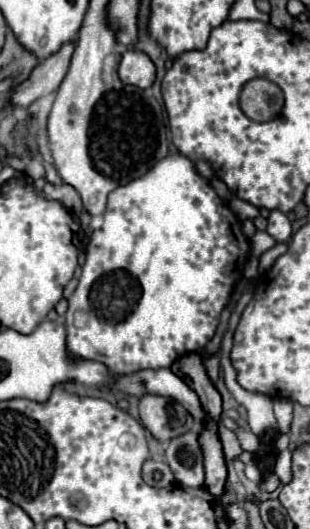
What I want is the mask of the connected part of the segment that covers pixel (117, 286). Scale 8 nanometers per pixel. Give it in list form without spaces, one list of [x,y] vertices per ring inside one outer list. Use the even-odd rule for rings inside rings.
[[[181,152],[177,154],[167,154],[163,160],[159,160],[149,172],[145,172],[141,178],[135,178],[127,182],[125,186],[115,188],[109,194],[107,210],[103,214],[103,224],[91,234],[91,240],[87,244],[87,260],[83,264],[83,274],[79,278],[79,284],[69,298],[69,310],[67,310],[67,346],[71,356],[87,358],[87,360],[99,360],[109,366],[111,372],[117,374],[131,374],[135,370],[145,370],[145,368],[169,368],[177,358],[189,354],[189,352],[201,352],[205,344],[215,336],[219,316],[223,308],[227,306],[231,292],[237,282],[237,264],[245,262],[249,258],[249,238],[241,230],[239,218],[231,212],[227,200],[219,198],[209,180],[205,180],[197,170],[195,164],[183,156]],[[77,310],[83,310],[87,314],[87,324],[83,328],[77,328],[73,324],[73,314]]]

